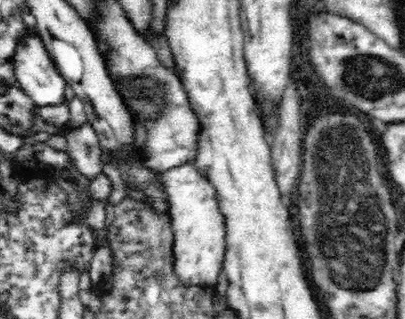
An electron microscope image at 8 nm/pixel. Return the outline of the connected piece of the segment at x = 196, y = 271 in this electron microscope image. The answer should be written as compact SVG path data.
M194 162L183 163L160 174L169 198L169 217L173 230L174 270L182 285L198 284L217 287L222 277L226 252L225 215L216 200L216 189L208 178L200 174Z

